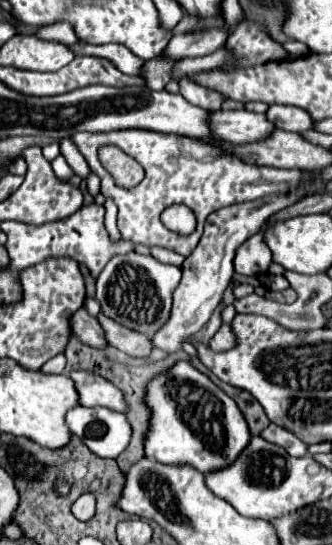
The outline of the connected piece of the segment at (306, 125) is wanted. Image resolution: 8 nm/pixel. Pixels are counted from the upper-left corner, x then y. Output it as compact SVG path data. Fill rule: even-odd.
M269 106L267 110L267 118L281 130L289 130L289 132L307 132L313 130L313 118L297 108L297 106Z

